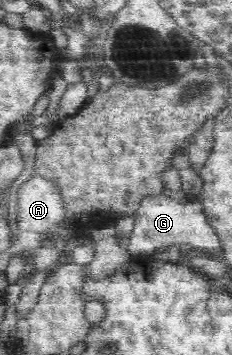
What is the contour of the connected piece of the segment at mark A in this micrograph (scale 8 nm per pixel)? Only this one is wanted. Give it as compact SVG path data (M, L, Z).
M34 174L20 186L16 213L19 231L52 233L64 218L61 194L47 178Z

